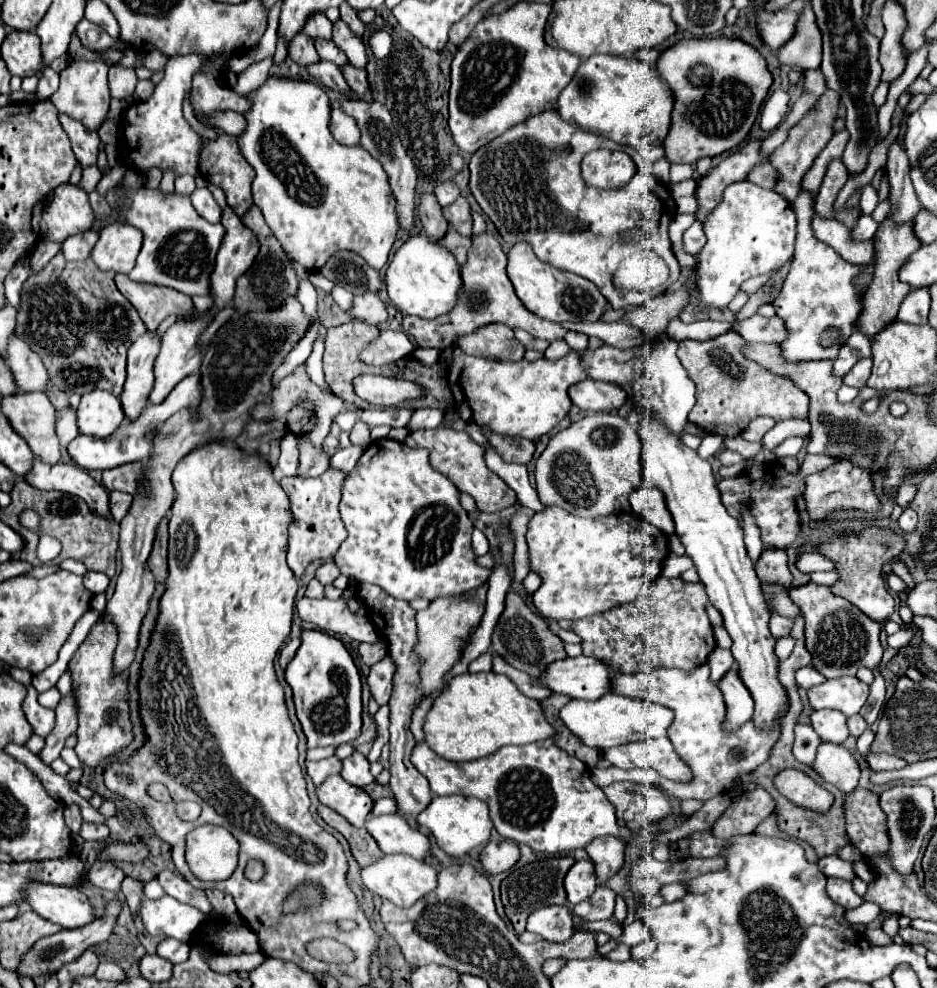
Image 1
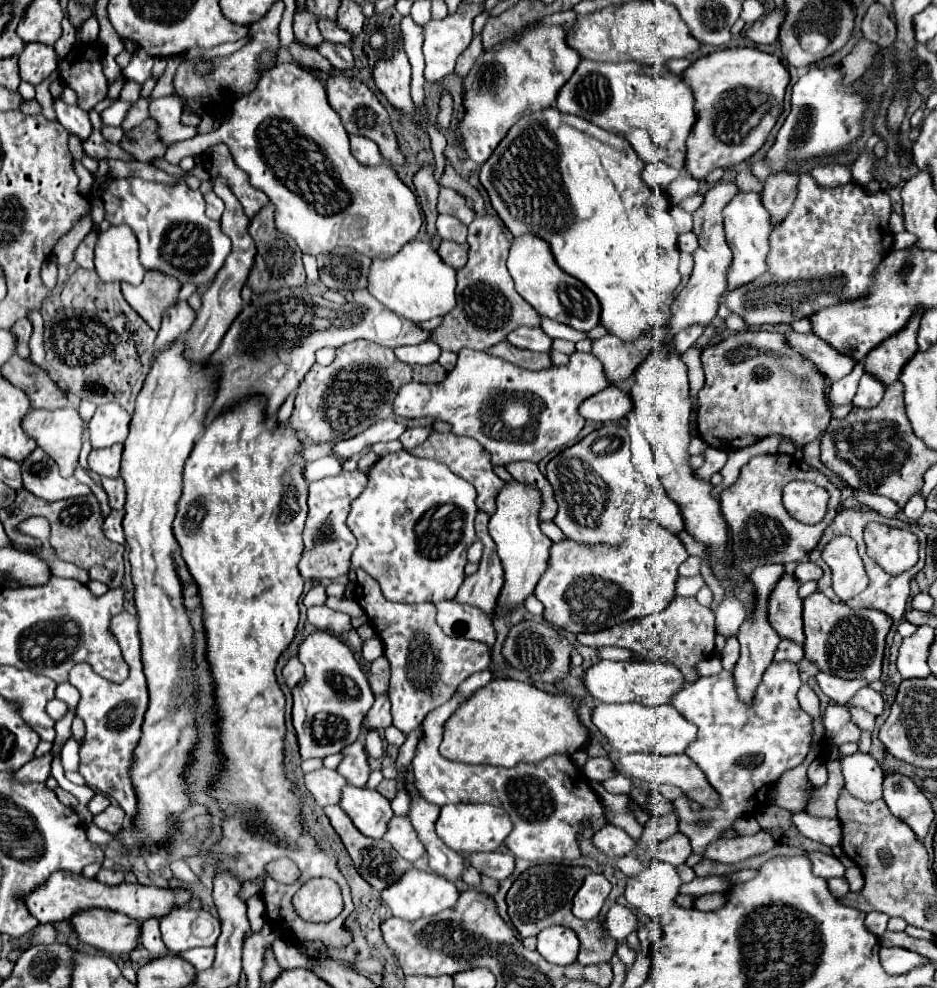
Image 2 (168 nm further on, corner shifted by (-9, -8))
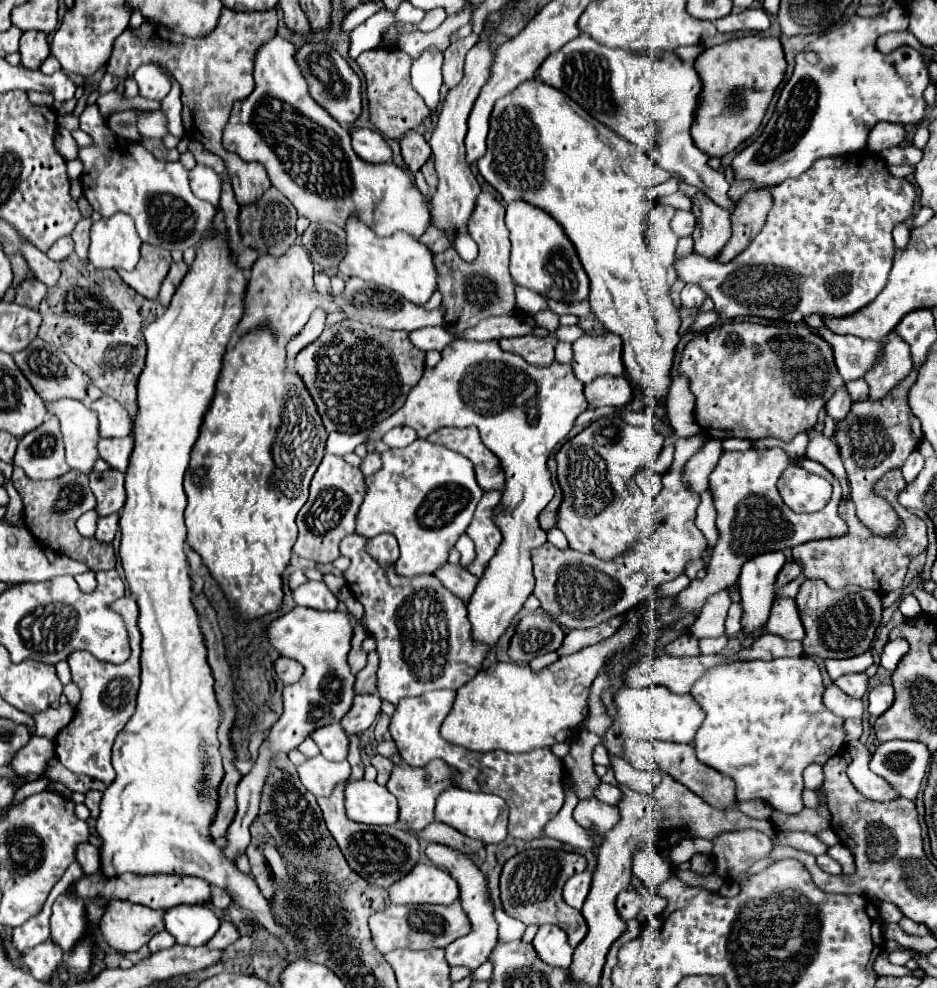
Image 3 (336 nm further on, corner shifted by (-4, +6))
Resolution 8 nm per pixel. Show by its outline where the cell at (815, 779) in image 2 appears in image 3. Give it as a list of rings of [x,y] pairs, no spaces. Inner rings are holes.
[[[818,763],[808,765],[808,767],[806,767],[806,771],[804,771],[804,785],[806,785],[808,789],[818,791],[818,789],[822,787],[822,781],[824,781],[822,765],[818,765]]]

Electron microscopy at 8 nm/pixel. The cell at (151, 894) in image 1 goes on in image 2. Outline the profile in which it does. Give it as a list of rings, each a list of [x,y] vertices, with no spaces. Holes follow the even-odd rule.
[[[145,919],[141,921],[141,935],[139,935],[143,947],[147,947],[149,953],[161,957],[167,953],[167,947],[161,941],[161,933],[159,933],[159,919]]]

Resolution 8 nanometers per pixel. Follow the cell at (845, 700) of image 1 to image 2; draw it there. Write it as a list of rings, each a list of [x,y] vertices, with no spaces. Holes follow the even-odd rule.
[[[867,685],[867,687],[861,687],[861,689],[845,703],[845,707],[847,707],[847,709],[859,707],[859,709],[865,709],[865,711],[869,711],[869,713],[873,713],[873,715],[881,715],[885,703],[883,703],[881,693],[873,691],[873,689]]]

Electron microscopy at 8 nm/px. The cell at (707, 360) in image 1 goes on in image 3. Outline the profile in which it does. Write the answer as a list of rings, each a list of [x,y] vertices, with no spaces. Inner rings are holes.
[[[730,321],[710,331],[696,335],[682,351],[678,371],[690,379],[690,391],[696,397],[694,417],[704,433],[712,439],[764,439],[776,437],[790,443],[800,431],[808,431],[816,425],[818,413],[826,401],[834,395],[834,389],[844,385],[838,367],[834,365],[834,353],[822,337],[812,333],[806,325],[760,325],[750,321]]]

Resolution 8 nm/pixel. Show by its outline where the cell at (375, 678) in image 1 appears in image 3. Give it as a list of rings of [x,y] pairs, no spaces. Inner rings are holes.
[[[356,695],[350,711],[342,717],[340,725],[346,735],[362,735],[380,713],[380,697],[378,695]]]

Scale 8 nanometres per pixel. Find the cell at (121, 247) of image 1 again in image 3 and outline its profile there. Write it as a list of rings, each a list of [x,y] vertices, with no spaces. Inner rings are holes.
[[[116,213],[92,225],[92,245],[88,259],[94,267],[134,269],[140,259],[140,237],[130,215]]]

